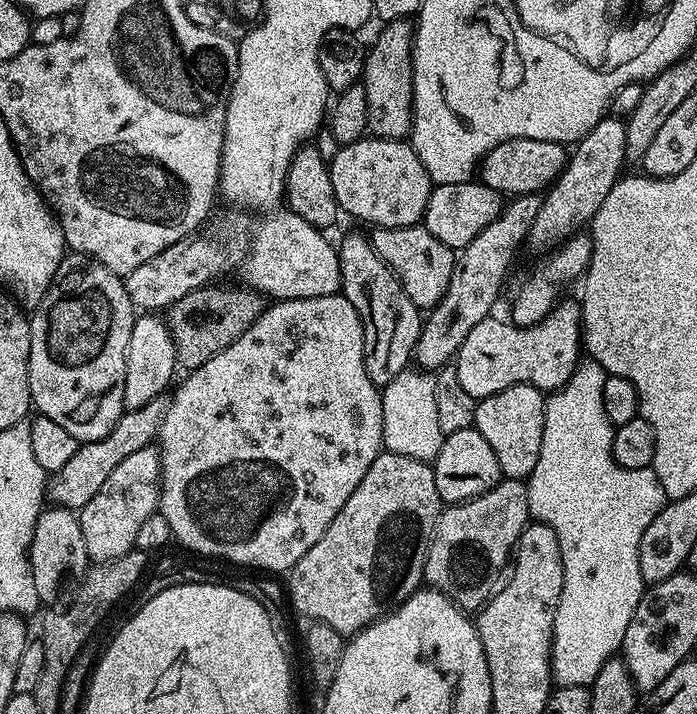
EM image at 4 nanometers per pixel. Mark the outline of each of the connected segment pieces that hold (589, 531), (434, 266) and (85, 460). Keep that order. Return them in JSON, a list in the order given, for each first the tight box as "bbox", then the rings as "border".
[{"bbox":[526,359,666,687],"border":[[[581,359],[576,365],[574,374],[555,392],[544,401],[544,429],[542,430],[542,451],[538,453],[538,466],[529,474],[526,481],[528,486],[528,515],[535,523],[550,526],[560,543],[562,550],[562,566],[564,567],[564,585],[562,598],[558,602],[558,610],[554,614],[554,630],[552,631],[552,679],[562,687],[590,686],[594,678],[598,678],[598,670],[608,660],[613,659],[623,649],[626,638],[626,626],[630,626],[630,618],[634,618],[634,610],[643,598],[646,585],[642,578],[642,570],[638,566],[638,550],[642,542],[642,534],[646,534],[646,526],[654,522],[654,518],[664,509],[666,497],[662,490],[662,482],[658,482],[658,474],[654,474],[651,466],[647,468],[623,468],[616,464],[612,457],[612,434],[614,428],[609,423],[606,409],[603,406],[603,387],[606,384],[608,373],[597,360]]]},{"bbox":[370,224,457,310],"border":[[[420,224],[414,226],[398,226],[397,228],[373,227],[370,239],[374,250],[391,268],[394,275],[400,280],[402,290],[421,310],[431,310],[446,294],[446,286],[450,286],[450,274],[456,265],[457,253],[447,248],[430,230]]]},{"bbox":[46,395,169,510],"border":[[[163,395],[146,402],[146,406],[125,411],[124,415],[120,417],[120,421],[114,426],[114,430],[110,430],[110,434],[106,434],[106,438],[95,440],[89,444],[81,443],[76,449],[74,458],[70,458],[70,462],[66,462],[66,466],[62,466],[62,470],[51,473],[46,484],[47,499],[58,508],[73,510],[84,508],[86,502],[90,502],[90,498],[94,498],[94,494],[98,494],[102,482],[106,482],[106,478],[110,478],[110,474],[114,471],[114,466],[118,466],[118,462],[130,458],[130,454],[134,454],[134,450],[149,447],[159,437],[162,418],[168,409],[168,401],[169,397]]]}]

